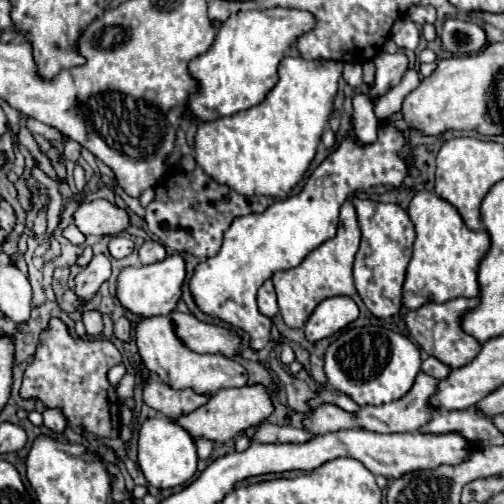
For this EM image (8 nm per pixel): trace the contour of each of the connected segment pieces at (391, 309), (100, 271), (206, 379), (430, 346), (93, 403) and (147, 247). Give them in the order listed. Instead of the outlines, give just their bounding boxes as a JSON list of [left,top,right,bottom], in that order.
[[354,198,414,318],[74,254,110,300],[134,316,246,394],[404,298,482,368],[20,316,122,436],[138,240,166,264]]

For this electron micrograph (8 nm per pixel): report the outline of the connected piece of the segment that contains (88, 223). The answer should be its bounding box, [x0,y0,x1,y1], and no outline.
[74,200,130,236]

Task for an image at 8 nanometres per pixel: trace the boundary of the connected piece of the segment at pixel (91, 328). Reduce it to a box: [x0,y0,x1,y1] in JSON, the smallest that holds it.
[82,310,102,336]

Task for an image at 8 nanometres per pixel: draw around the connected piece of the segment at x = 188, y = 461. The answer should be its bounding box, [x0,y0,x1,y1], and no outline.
[138,418,198,488]

